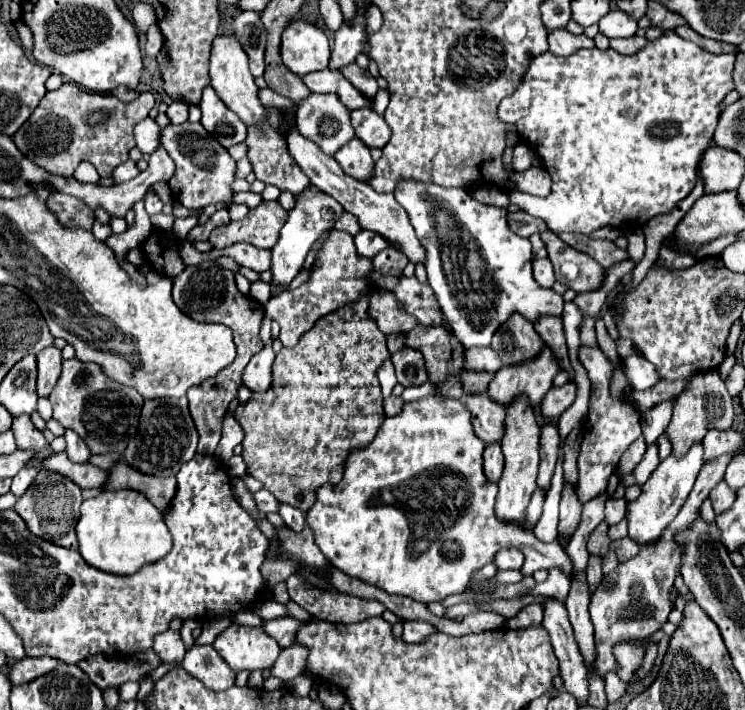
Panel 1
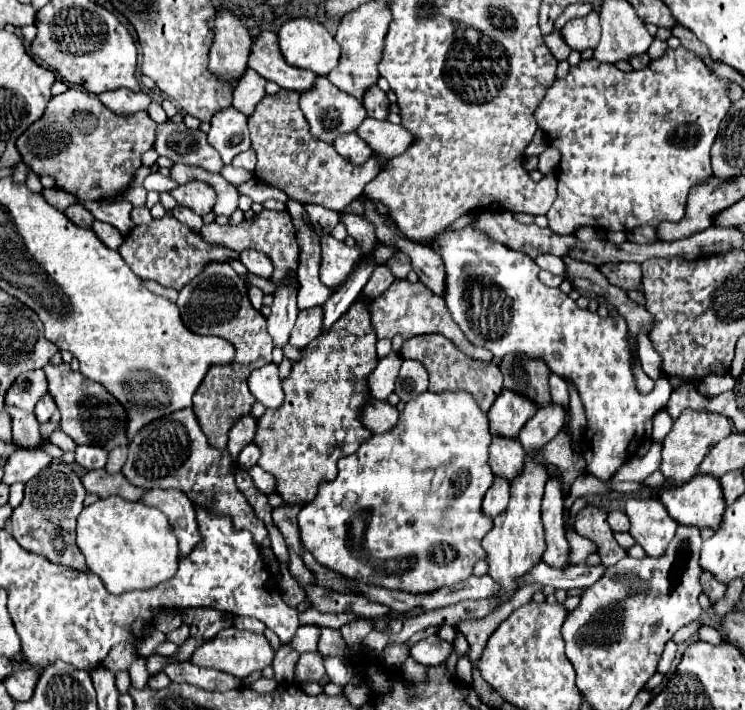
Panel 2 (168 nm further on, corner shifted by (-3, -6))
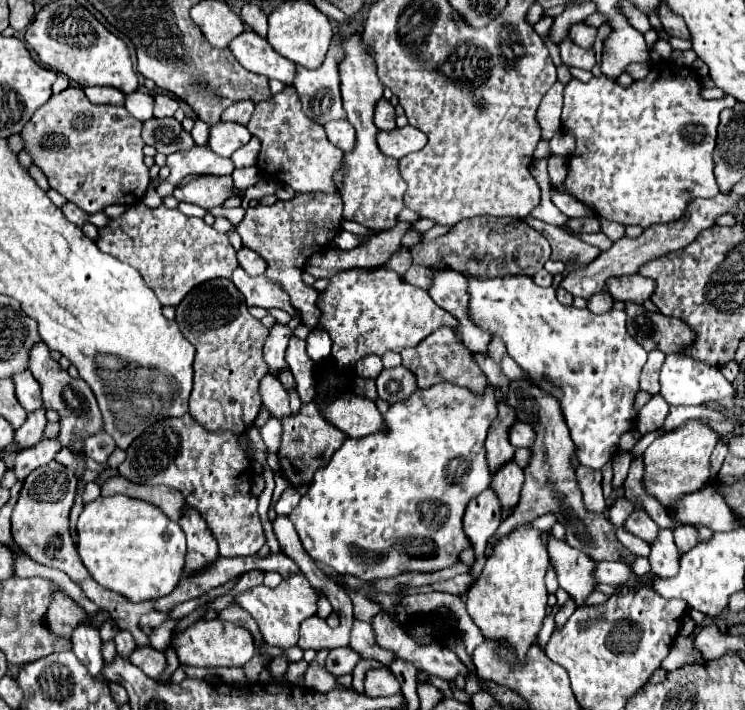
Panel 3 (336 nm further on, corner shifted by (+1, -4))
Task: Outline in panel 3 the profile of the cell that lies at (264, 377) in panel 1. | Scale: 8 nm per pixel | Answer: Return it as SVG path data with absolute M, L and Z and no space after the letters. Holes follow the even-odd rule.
M266 375L266 377L260 381L260 395L262 395L264 407L268 407L270 413L272 413L276 419L282 419L282 417L286 417L286 415L292 415L288 393L286 393L286 389L282 387L282 383L280 383L276 377Z

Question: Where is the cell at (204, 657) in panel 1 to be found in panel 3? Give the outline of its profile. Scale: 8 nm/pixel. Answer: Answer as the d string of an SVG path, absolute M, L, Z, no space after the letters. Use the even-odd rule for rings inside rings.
M136 647L134 655L130 655L130 663L134 663L138 669L142 669L152 679L156 679L164 671L164 667L166 667L166 657L158 649Z

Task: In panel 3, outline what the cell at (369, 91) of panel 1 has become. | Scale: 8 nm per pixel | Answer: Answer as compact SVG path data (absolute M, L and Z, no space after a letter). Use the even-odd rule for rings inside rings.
M380 99L376 105L376 113L374 113L374 123L380 131L392 131L396 129L396 113L390 105L390 101Z

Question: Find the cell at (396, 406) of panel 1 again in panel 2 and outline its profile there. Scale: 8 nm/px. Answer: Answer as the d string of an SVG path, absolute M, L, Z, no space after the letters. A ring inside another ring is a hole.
M368 401L362 413L362 423L372 431L372 433L384 433L392 429L398 421L398 409L390 405L388 401Z

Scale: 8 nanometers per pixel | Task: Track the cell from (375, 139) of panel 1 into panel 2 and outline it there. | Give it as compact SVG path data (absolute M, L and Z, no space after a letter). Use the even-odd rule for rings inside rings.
M366 117L356 133L372 147L374 153L380 153L388 159L404 153L414 139L412 133L408 133L408 129L404 129L402 125L378 121L372 117Z

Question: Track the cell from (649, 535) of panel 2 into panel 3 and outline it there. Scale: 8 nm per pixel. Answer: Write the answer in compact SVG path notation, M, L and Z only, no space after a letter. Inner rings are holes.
M660 529L660 535L656 543L652 543L652 553L648 557L652 565L652 573L658 577L678 575L678 559L680 559L680 551L674 545L670 529Z

